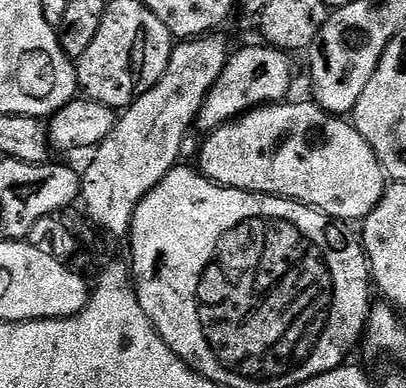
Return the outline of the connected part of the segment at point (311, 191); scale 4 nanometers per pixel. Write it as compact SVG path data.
M274 102L272 104L262 104L255 108L250 108L248 112L232 119L228 124L223 124L212 129L205 140L205 145L201 148L201 164L199 168L210 180L221 184L225 188L238 188L244 192L264 192L267 196L282 196L285 200L297 200L300 204L307 204L310 208L318 208L326 216L338 221L357 220L364 221L365 215L372 210L381 200L382 193L387 187L387 177L381 169L381 164L375 158L371 146L359 134L359 130L353 127L348 119L340 115L325 112L315 102L309 104L289 104L290 102Z

